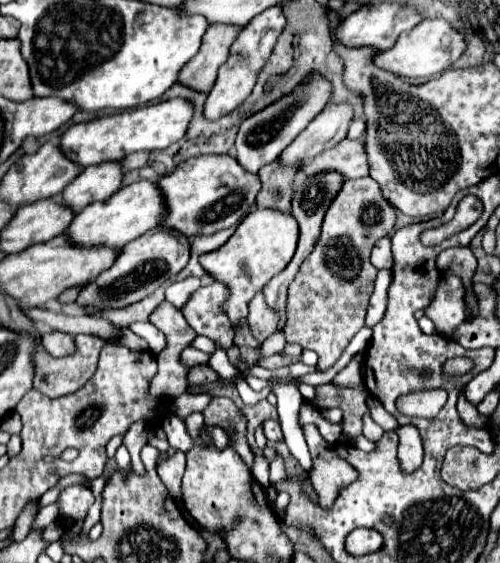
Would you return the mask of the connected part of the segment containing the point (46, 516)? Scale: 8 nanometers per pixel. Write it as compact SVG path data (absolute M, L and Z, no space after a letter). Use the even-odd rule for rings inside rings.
M54 502L52 504L49 504L40 511L40 515L38 515L38 519L36 521L33 521L30 532L36 531L38 529L43 530L45 527L49 526L51 523L56 522L58 518L58 502Z

